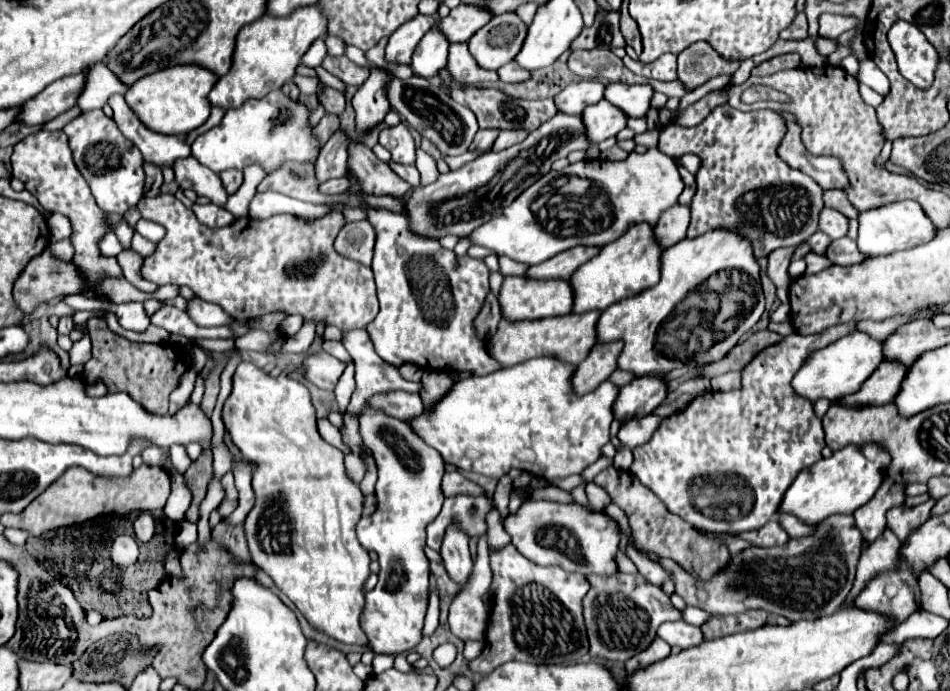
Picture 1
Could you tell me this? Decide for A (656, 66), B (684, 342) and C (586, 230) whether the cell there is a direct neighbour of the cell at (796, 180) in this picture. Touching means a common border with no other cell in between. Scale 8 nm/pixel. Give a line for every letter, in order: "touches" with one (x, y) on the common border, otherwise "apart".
A: apart
B: touches (733, 232)
C: touches (666, 153)

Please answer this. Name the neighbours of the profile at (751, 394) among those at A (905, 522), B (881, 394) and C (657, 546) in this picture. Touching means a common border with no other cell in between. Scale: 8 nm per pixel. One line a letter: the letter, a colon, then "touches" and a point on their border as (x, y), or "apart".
A: apart
B: apart
C: touches (663, 501)

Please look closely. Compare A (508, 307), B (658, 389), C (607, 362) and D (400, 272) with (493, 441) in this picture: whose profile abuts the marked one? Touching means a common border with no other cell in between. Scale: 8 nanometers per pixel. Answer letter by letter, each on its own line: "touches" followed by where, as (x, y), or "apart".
A: apart
B: touches (613, 403)
C: touches (582, 394)
D: touches (486, 374)

